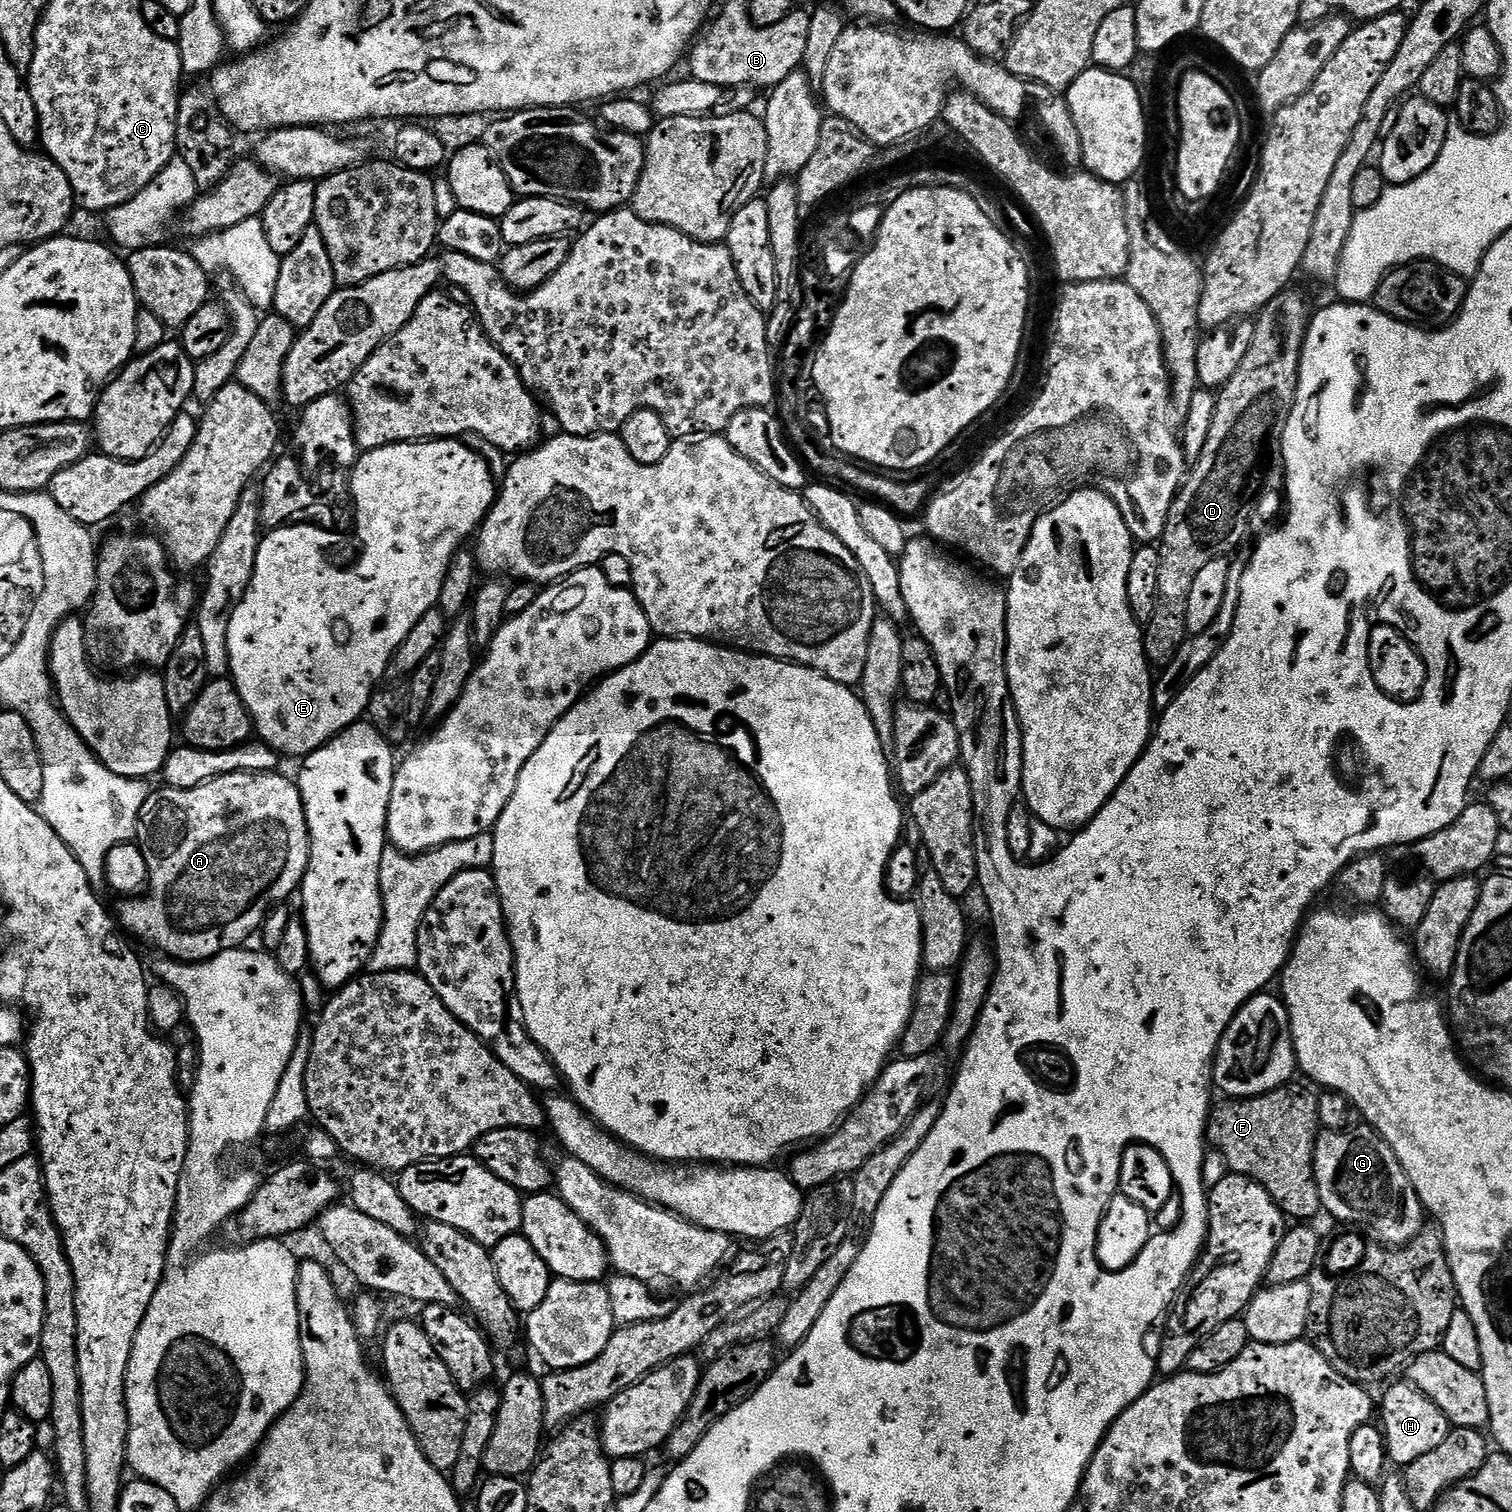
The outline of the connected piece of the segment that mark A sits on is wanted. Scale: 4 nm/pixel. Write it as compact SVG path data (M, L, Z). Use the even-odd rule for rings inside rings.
M235 772L220 776L217 780L206 782L197 788L182 790L181 788L161 787L161 792L153 791L146 798L140 811L140 821L136 824L135 843L139 844L144 861L148 867L148 886L146 894L139 898L124 898L120 903L118 924L129 937L137 936L144 944L157 948L160 954L181 962L199 962L212 960L218 954L229 952L231 948L247 945L248 939L260 928L264 915L271 904L284 900L292 891L301 887L304 874L308 868L309 839L308 819L304 813L304 800L300 796L300 789L281 774L253 774L250 772Z

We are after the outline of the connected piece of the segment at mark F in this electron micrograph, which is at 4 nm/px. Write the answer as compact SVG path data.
M1311 1087L1276 1088L1261 1096L1228 1098L1208 1113L1206 1140L1226 1158L1229 1173L1261 1184L1274 1198L1285 1217L1312 1222L1322 1205L1314 1174L1316 1138L1322 1129L1318 1118L1318 1096Z

